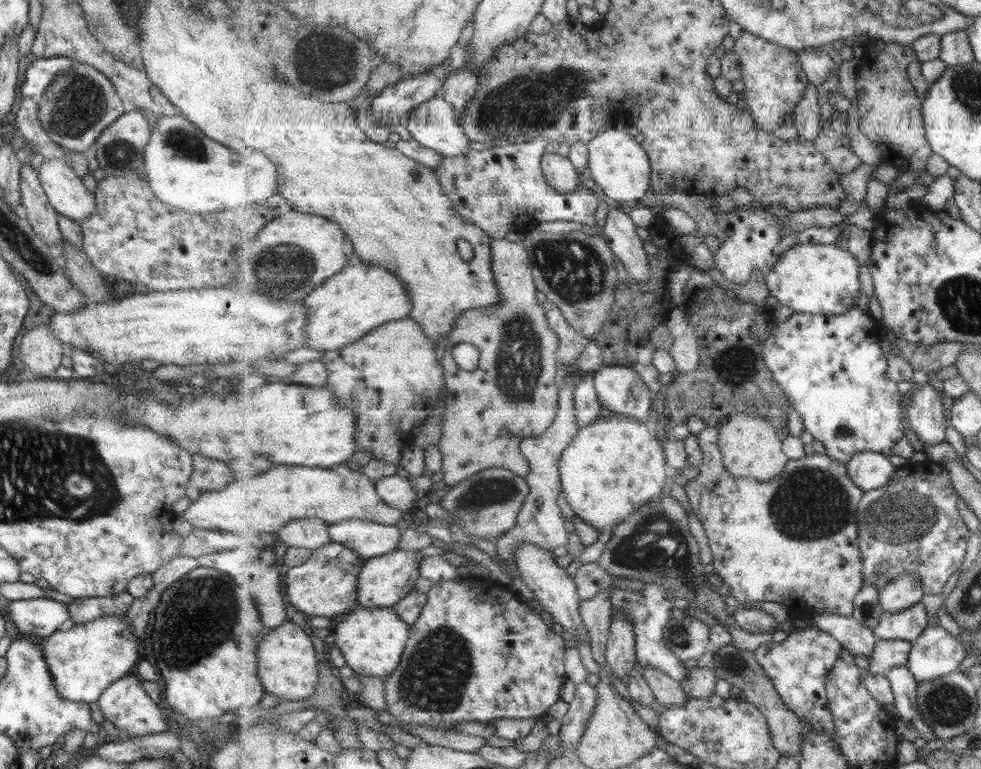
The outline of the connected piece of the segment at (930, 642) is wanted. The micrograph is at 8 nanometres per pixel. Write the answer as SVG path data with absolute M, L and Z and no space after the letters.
M929 625L913 642L907 668L918 683L925 683L959 671L965 658L959 637L952 636L940 625Z

